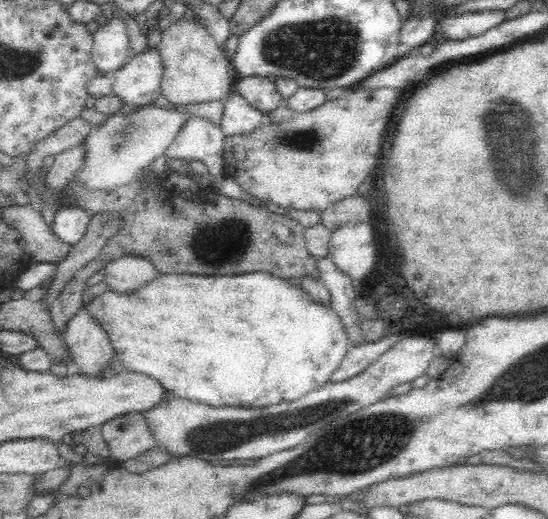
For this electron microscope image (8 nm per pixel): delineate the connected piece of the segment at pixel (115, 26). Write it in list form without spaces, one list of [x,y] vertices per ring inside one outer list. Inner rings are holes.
[[[114,17],[99,25],[93,33],[91,57],[99,74],[111,75],[121,69],[130,59],[136,46],[130,46],[123,21]]]

